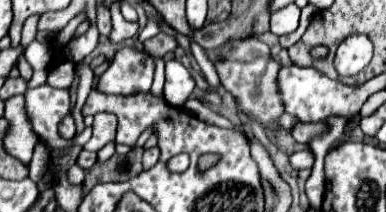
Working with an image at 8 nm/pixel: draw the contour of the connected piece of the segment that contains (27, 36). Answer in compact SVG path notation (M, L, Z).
M29 16L23 24L21 32L21 44L26 49L33 40L35 40L35 34L37 34L37 20L39 16Z

